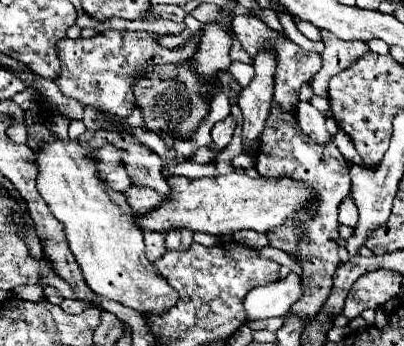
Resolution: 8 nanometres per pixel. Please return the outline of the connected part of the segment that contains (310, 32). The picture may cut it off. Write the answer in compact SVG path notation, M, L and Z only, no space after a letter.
M297 20L297 28L301 30L301 34L303 34L303 36L307 36L307 38L313 42L317 42L319 41L319 38L321 38L319 30L317 30L313 24L305 22L305 20Z

